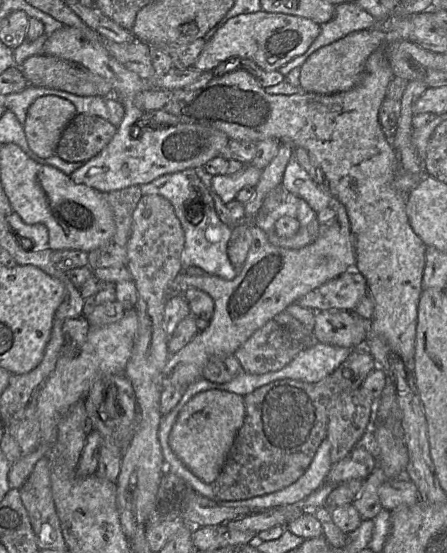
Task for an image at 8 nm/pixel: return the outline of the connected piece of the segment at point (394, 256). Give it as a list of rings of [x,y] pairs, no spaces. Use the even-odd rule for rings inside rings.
[[[385,45],[381,46],[369,55],[359,83],[347,91],[333,94],[299,92],[272,95],[265,92],[246,70],[234,69],[215,76],[197,90],[146,88],[136,95],[134,103],[144,113],[163,110],[177,116],[181,123],[212,127],[226,134],[229,139],[254,143],[275,139],[294,148],[306,149],[323,171],[326,186],[334,200],[343,204],[347,211],[356,256],[354,270],[364,276],[367,292],[374,304],[370,320],[372,331],[402,359],[407,372],[412,373],[426,246],[409,224],[405,207],[406,195],[395,187],[399,171],[398,155],[390,139],[384,135],[378,120],[379,108],[386,98],[387,87],[394,78],[385,49]]]

